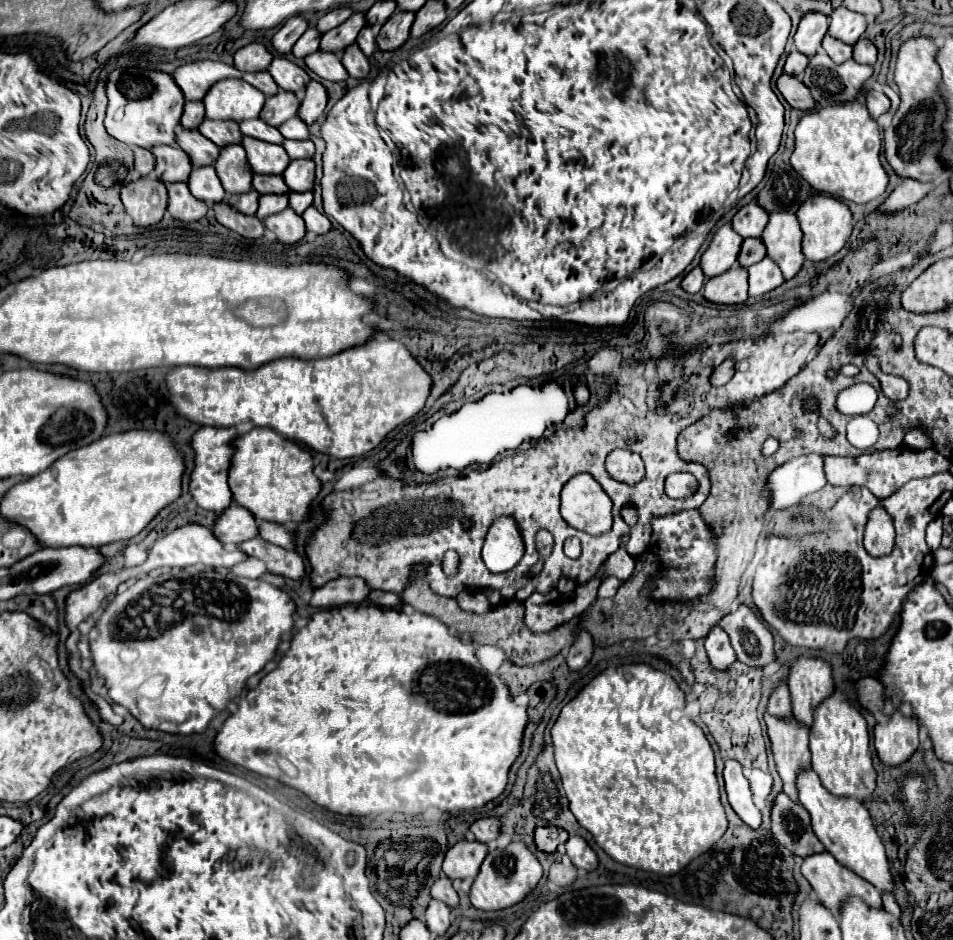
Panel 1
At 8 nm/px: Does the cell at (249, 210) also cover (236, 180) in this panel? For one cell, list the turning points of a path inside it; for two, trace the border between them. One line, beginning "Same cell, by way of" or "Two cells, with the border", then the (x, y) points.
Two cells, with the border (227, 194), (245, 194), (246, 192), (249, 192), (253, 189)

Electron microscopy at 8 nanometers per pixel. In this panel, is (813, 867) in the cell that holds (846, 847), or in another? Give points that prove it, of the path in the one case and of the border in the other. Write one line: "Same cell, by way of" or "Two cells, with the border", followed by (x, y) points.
Two cells, with the border (825, 851), (831, 854), (842, 866), (852, 870), (854, 874), (857, 874), (865, 881), (870, 882), (881, 893)

